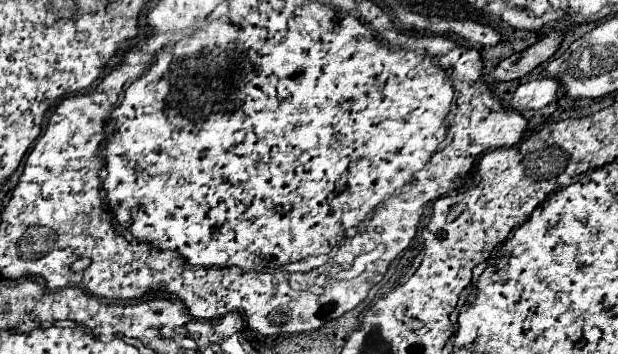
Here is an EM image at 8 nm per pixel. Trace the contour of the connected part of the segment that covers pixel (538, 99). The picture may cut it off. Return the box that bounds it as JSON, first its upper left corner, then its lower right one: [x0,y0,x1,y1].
[512,77,558,111]

